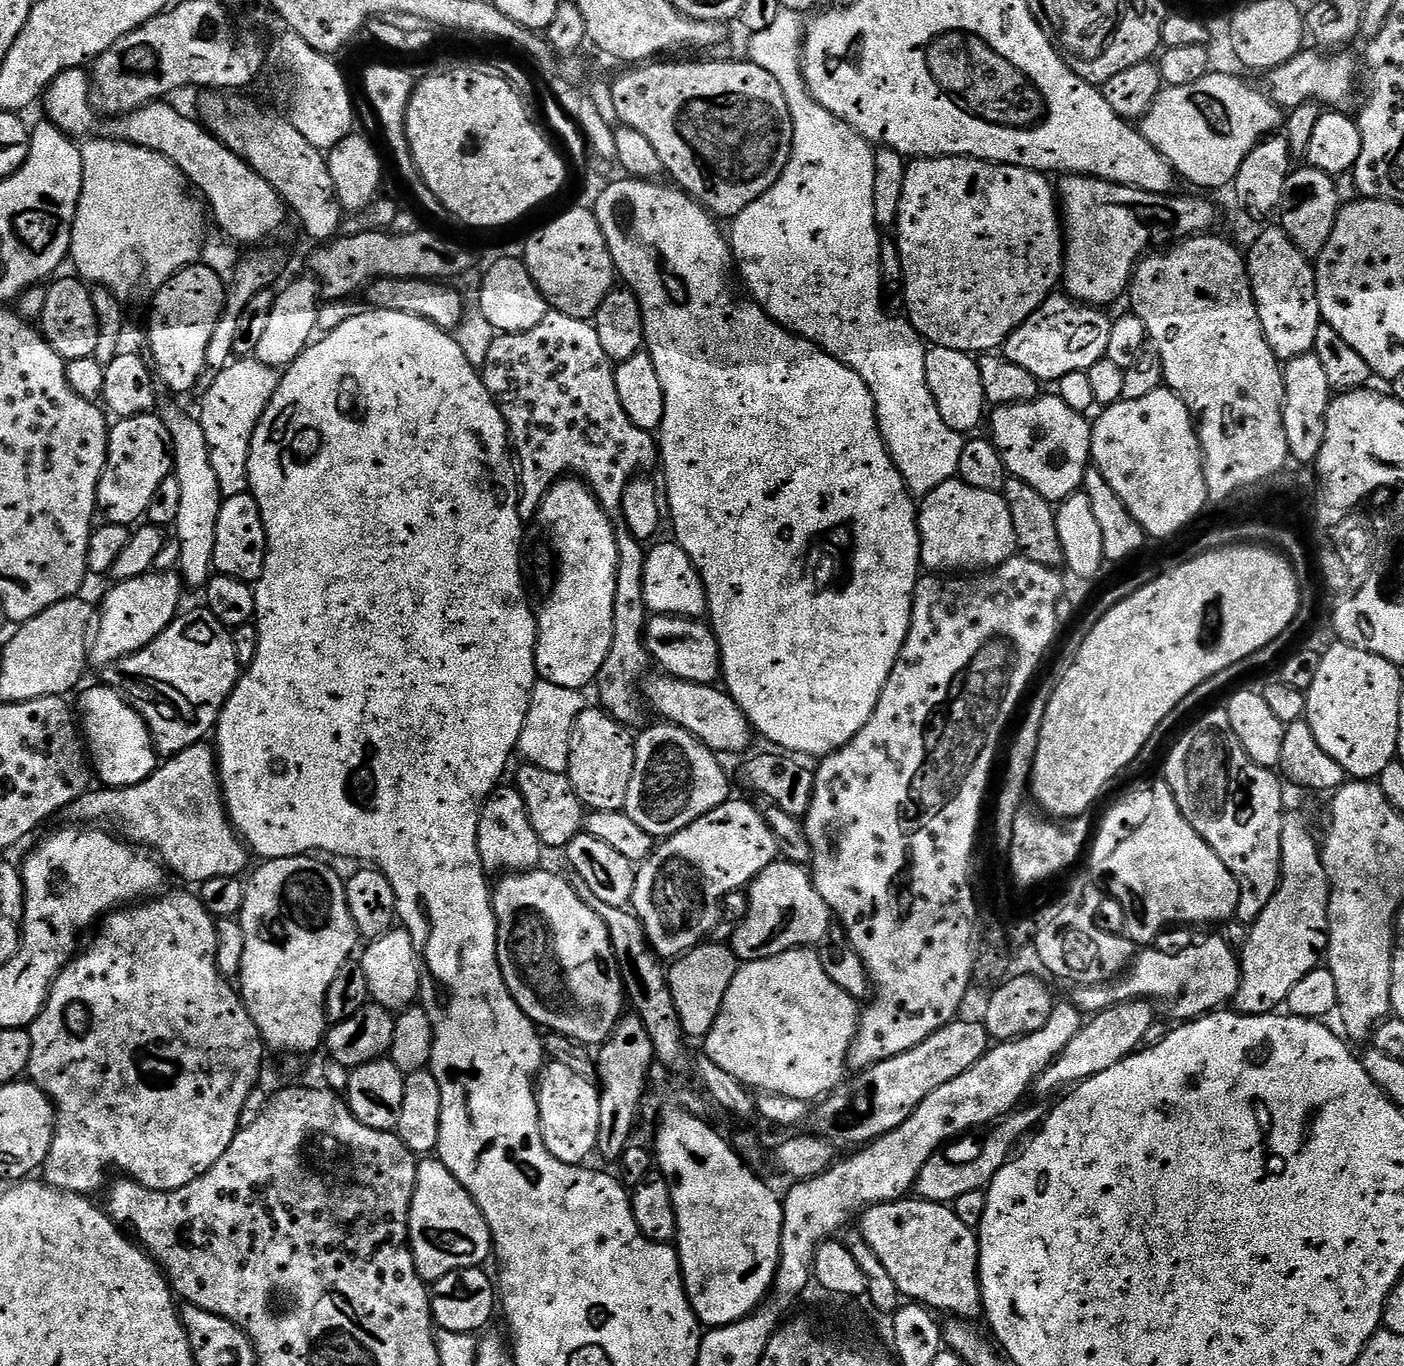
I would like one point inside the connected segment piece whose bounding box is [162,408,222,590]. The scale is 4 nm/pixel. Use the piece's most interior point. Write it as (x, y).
(195, 527)

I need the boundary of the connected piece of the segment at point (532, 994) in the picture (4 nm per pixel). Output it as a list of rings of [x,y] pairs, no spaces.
[[[533,870],[530,872],[517,872],[515,874],[504,874],[495,881],[494,895],[492,898],[492,909],[496,915],[496,953],[498,962],[502,970],[502,978],[510,990],[510,994],[518,1002],[518,1006],[532,1019],[533,1024],[549,1033],[565,1036],[576,1041],[577,1044],[585,1046],[599,1046],[607,1040],[608,1035],[616,1028],[616,1023],[620,1021],[621,1016],[626,1012],[626,993],[624,980],[620,974],[620,968],[616,963],[615,952],[612,949],[610,934],[607,932],[607,926],[603,919],[592,909],[591,904],[582,902],[578,894],[572,889],[571,883],[567,879],[563,880],[560,876],[555,876],[552,872],[545,870]]]

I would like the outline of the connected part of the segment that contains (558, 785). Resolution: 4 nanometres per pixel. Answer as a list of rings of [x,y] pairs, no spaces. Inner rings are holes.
[[[527,762],[521,763],[516,772],[514,786],[522,794],[522,802],[526,802],[526,814],[530,814],[530,826],[534,826],[534,834],[538,834],[541,845],[545,849],[567,849],[568,843],[581,835],[586,824],[584,804],[574,794],[572,784],[567,775],[554,770],[542,770]]]

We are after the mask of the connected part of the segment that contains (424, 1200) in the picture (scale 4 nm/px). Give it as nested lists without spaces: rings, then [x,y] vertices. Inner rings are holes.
[[[424,1158],[416,1165],[416,1185],[414,1198],[408,1215],[408,1242],[414,1258],[414,1266],[425,1282],[435,1282],[454,1270],[463,1268],[479,1268],[484,1259],[493,1255],[492,1231],[486,1218],[480,1212],[480,1207],[474,1202],[472,1195],[467,1192],[450,1174],[450,1170],[438,1158]]]

